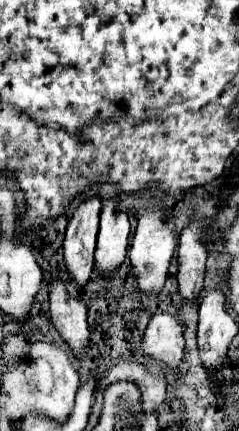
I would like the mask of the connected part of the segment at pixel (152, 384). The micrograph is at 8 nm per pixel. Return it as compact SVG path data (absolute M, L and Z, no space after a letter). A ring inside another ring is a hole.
M124 361L122 365L112 367L102 379L100 385L112 385L116 381L132 381L142 391L142 411L156 413L158 405L166 397L166 381L162 373L150 365L138 365L134 361Z

